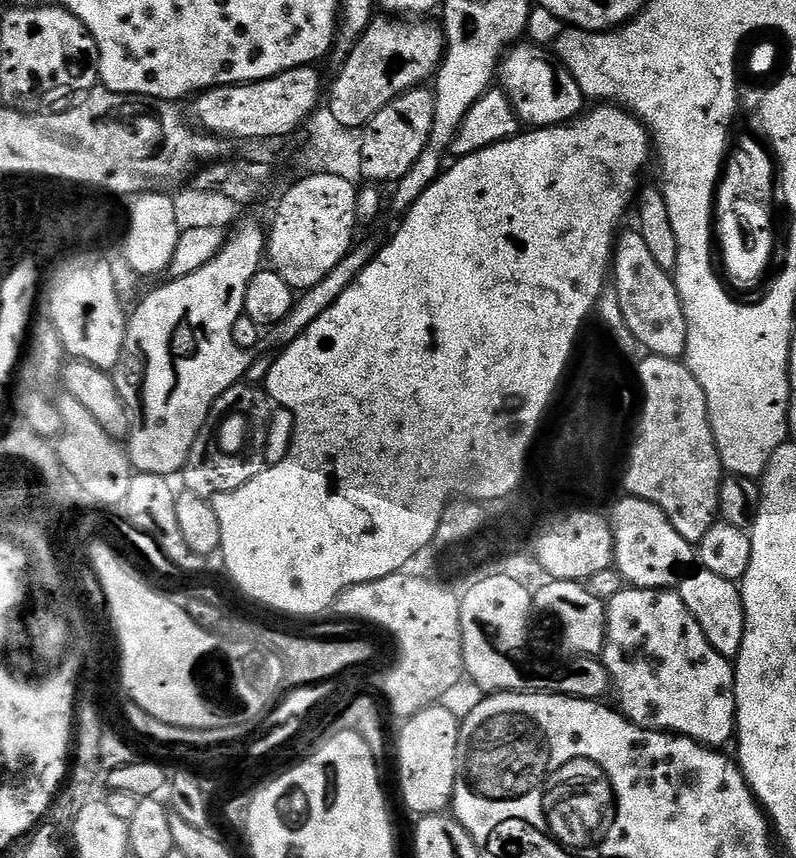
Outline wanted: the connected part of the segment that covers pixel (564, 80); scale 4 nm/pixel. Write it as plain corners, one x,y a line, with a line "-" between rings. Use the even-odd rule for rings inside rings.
524,43
513,45
501,59
498,69
499,87
504,89
516,116
519,117
523,125
533,129
561,127
571,123
586,108
586,98
581,92
581,87
578,86
578,82
575,82
574,76
565,70
563,64
556,60
549,51
546,53
532,44

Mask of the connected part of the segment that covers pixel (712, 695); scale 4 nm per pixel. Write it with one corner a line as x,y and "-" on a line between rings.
625,586
614,598
606,602
608,625
605,627
605,642
602,653
602,663
606,671
611,687
614,689
614,696
620,699
618,710
627,720
634,722
643,728
653,728
655,732
666,732
677,736
685,736
691,740
697,740
713,750
719,749
720,744
724,744
733,739
736,731
736,670
733,661
727,656
718,654
710,642
706,642
706,634
702,634
702,626
694,622
694,614
686,610
686,602
682,602
679,591
669,590
666,588
642,589
631,586

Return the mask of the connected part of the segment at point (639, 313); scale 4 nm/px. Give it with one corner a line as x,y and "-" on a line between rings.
624,230
617,235
610,272
618,290
622,315
639,347
653,356
680,360
686,350
686,314
682,310
682,298
676,289
675,279
666,270
662,270
662,266
658,266
658,261
652,257
650,249
646,247
646,238
642,238
640,231

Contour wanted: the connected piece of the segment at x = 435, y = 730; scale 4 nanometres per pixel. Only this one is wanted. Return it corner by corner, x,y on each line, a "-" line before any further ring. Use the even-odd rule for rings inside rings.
444,706
424,708
408,720
403,721
400,741
396,744
396,760
400,763
400,796
410,811
417,817
435,816
449,811
452,795
456,789
456,773
460,770
460,725
461,717
455,716

